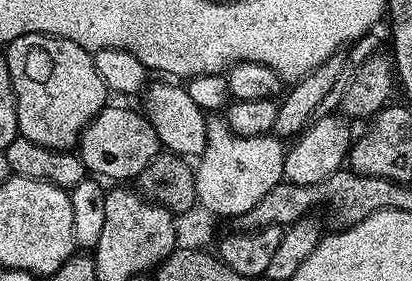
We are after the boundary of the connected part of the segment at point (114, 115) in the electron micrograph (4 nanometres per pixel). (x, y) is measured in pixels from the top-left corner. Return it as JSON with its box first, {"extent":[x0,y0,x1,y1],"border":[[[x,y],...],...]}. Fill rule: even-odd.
{"extent":[79,105,161,181],"border":[[[113,105],[105,106],[85,126],[79,144],[79,154],[86,172],[104,177],[106,180],[117,179],[113,181],[136,180],[161,150],[161,142],[151,121],[146,119],[140,110],[132,111],[129,107],[113,107]]]}

